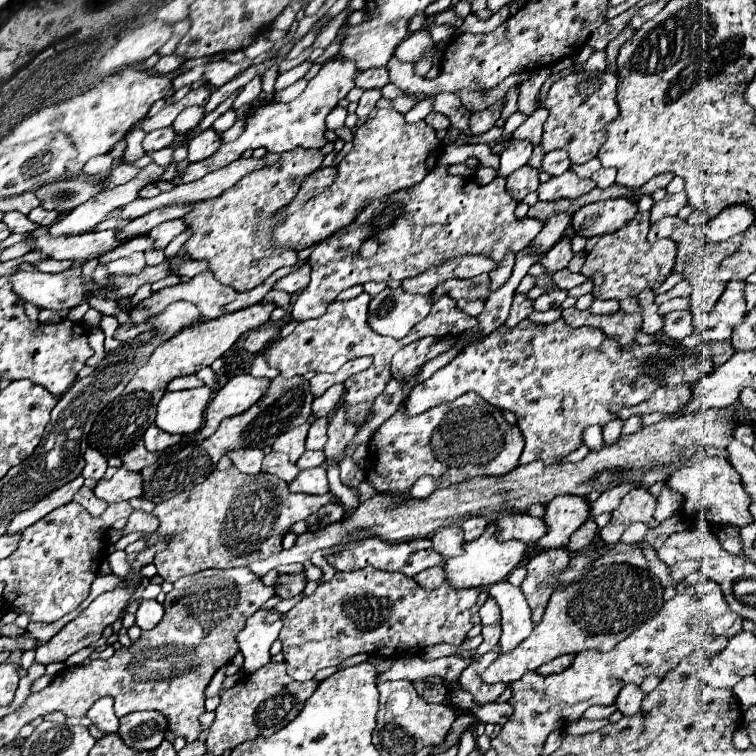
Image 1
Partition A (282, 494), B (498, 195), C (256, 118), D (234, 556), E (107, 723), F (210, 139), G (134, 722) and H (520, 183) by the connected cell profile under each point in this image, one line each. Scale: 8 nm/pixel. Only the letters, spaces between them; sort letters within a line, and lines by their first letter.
A D
B
C
E
F
G
H

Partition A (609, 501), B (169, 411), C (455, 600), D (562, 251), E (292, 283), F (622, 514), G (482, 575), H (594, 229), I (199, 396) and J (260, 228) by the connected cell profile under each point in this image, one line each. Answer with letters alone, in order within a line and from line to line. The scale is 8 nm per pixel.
A
B I
C
D
E
F
G
H
J

